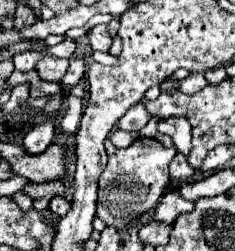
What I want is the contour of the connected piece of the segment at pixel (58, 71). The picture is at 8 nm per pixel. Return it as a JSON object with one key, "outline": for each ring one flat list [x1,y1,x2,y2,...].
{"outline":[[43,56,37,66,35,66,37,74,47,80,47,82,61,82,61,78,65,76,65,72,69,70,69,60,63,58,55,58,55,56]]}

